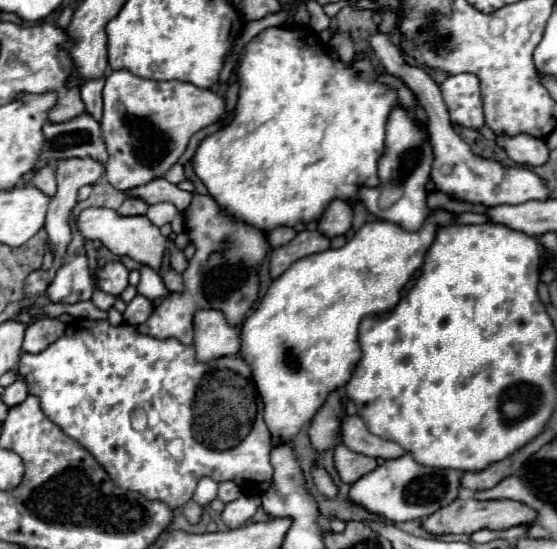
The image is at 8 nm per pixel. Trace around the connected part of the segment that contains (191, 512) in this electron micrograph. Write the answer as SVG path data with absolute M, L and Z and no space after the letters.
M188 501L182 509L182 515L190 521L190 523L198 523L200 521L200 515L202 515L202 507L196 503L196 501Z

